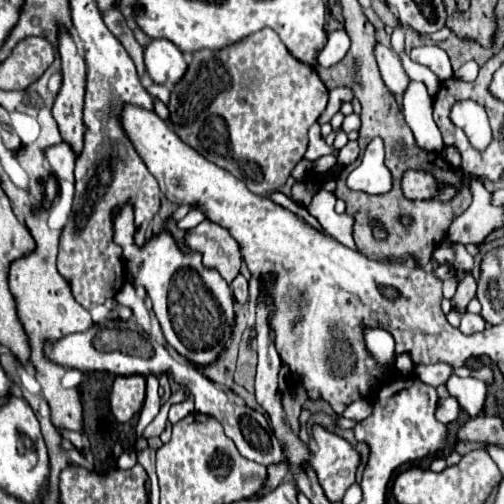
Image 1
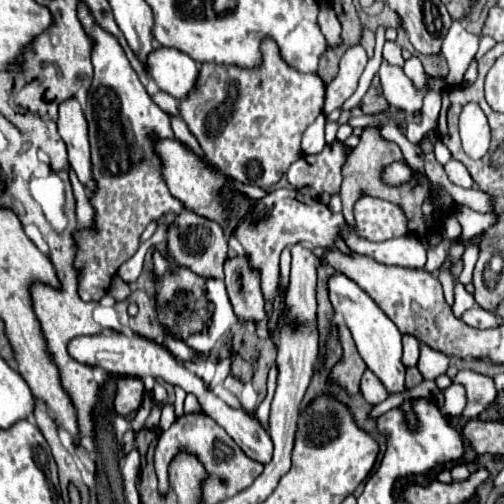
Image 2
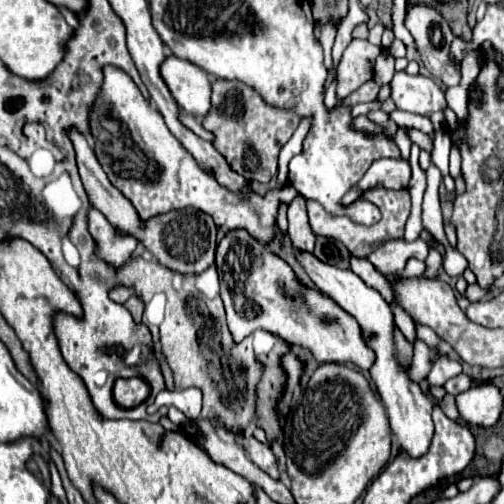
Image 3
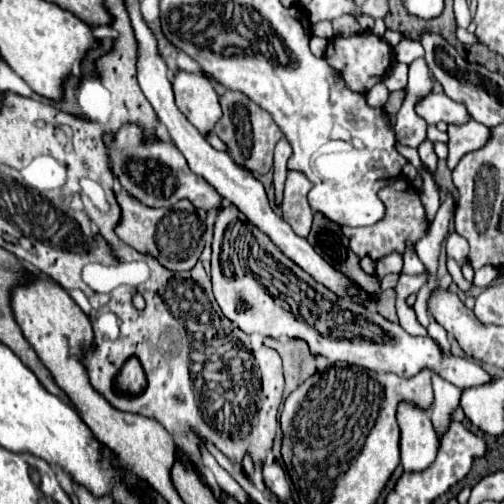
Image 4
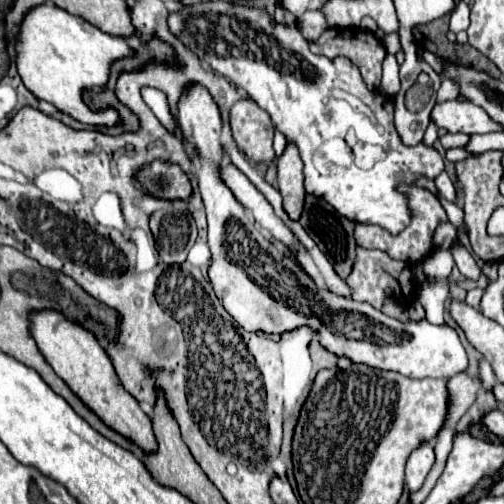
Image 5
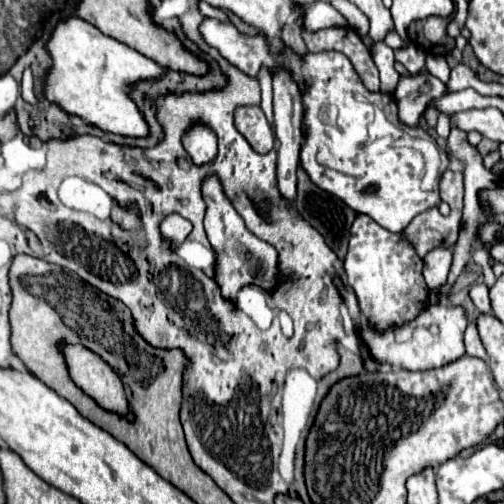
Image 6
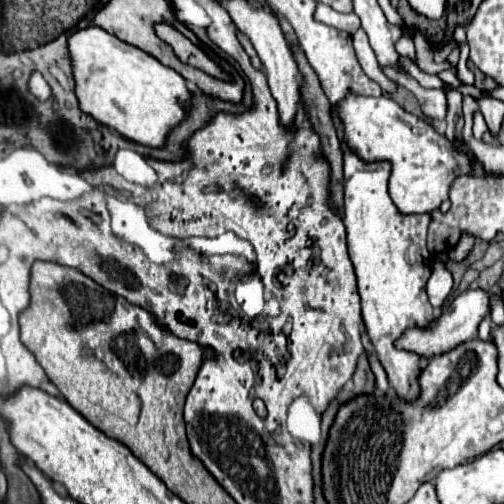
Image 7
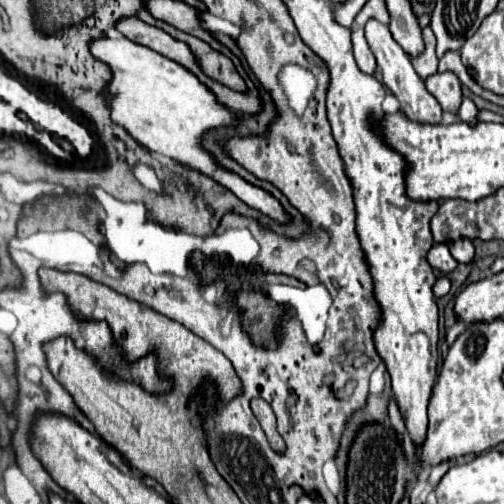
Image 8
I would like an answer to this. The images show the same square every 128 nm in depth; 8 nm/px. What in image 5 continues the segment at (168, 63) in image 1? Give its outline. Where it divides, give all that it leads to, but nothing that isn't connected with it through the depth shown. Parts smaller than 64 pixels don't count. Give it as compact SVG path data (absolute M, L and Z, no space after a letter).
M190 86L180 98L178 110L184 148L194 164L208 218L208 246L212 250L208 276L224 310L244 330L282 334L284 330L310 326L320 334L320 344L336 356L346 356L356 364L400 372L408 378L452 378L466 372L468 358L456 328L448 324L430 324L426 318L400 322L366 302L342 298L318 288L298 266L296 258L256 226L254 218L220 178L220 166L224 162L220 144L222 118L208 90Z

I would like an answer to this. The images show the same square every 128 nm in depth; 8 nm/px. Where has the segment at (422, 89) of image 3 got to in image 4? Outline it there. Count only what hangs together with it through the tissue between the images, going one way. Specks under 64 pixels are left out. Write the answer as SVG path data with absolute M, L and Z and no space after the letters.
M432 92L424 100L420 100L418 106L416 106L416 112L428 124L446 122L446 124L460 126L460 124L466 124L472 118L472 116L468 116L468 110L462 102L448 98L444 92Z

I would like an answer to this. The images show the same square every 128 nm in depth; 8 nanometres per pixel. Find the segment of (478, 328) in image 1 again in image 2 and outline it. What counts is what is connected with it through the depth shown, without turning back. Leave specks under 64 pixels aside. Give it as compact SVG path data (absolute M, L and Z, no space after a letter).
M474 304L470 310L466 310L466 312L462 314L462 320L464 320L468 326L474 326L474 328L496 328L496 326L500 326L496 314L490 312L490 310L480 308L478 304Z

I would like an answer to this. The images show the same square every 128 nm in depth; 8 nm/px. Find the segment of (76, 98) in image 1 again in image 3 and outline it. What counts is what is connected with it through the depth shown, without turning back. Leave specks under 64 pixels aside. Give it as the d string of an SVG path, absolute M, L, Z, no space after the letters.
M70 132L74 150L76 150L76 162L80 170L80 178L84 182L84 188L90 194L90 200L94 208L98 208L106 220L122 234L128 234L136 238L140 244L146 246L146 250L166 268L180 272L180 274L198 274L208 268L208 264L214 262L214 250L216 250L216 224L212 218L196 208L184 208L184 210L172 210L160 216L152 216L152 220L140 220L136 208L132 202L110 184L106 172L98 164L92 148L88 146L86 138L80 132Z

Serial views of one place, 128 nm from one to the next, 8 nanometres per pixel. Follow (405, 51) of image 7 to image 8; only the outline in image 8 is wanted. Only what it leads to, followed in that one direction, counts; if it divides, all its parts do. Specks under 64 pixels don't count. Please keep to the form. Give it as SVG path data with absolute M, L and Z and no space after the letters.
M428 30L426 32L426 50L420 56L412 58L412 66L416 68L420 78L428 78L438 72L438 56L436 56L434 48L436 48L436 36Z

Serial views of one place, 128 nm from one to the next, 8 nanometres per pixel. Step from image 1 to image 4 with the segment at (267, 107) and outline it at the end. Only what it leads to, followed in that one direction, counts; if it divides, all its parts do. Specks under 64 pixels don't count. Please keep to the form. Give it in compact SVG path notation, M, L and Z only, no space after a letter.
M226 90L226 94L220 96L220 106L222 106L224 116L216 124L214 132L230 148L230 156L234 158L234 162L240 166L246 166L252 174L258 174L258 176L266 174L272 168L274 146L282 138L282 130L276 126L272 116L268 116L268 112L264 112L258 104L254 104L242 92Z

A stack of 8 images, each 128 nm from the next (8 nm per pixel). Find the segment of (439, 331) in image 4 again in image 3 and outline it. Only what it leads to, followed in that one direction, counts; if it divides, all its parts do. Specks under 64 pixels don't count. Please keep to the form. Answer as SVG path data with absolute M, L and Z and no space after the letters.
M438 352L434 356L434 366L432 366L430 374L428 374L428 382L430 382L430 386L444 386L448 378L458 376L460 372L462 372L460 362L450 360L446 354Z

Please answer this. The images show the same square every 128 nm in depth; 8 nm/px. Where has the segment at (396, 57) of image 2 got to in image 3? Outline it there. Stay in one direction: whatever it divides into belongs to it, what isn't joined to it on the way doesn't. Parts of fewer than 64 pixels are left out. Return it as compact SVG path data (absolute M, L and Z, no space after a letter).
M382 52L376 60L376 68L374 68L374 82L378 86L384 86L384 84L390 84L394 76L394 56L388 54L388 52Z

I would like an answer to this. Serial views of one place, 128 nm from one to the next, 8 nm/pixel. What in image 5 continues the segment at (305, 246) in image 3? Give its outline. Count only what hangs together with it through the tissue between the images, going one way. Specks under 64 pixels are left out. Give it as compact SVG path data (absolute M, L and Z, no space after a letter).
M288 142L284 154L276 160L278 166L278 190L284 198L284 210L292 220L298 220L304 206L304 174L302 174L302 160L298 148Z

